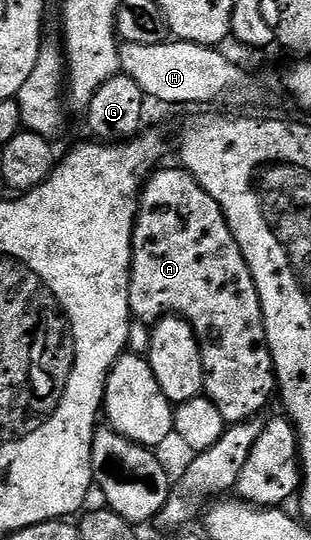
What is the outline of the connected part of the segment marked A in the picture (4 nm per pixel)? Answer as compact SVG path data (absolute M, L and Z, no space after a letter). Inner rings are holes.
M174 165L174 167L167 168L166 171L164 169L154 171L146 179L144 187L141 188L141 202L137 204L137 224L133 230L133 269L129 273L129 314L136 322L146 325L158 323L159 320L166 317L176 317L188 323L189 328L197 337L197 344L201 347L201 360L205 370L204 394L213 402L215 409L219 409L219 413L223 413L223 421L226 425L256 420L261 415L260 411L268 405L269 398L272 395L274 398L277 378L273 374L273 358L267 345L261 302L259 293L255 289L255 281L251 277L251 269L227 225L223 209L217 204L215 197L211 197L211 193L207 193L207 189L203 189L203 185L199 185L199 181L195 181L195 177L180 166Z

